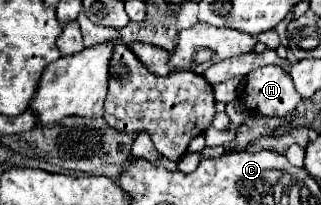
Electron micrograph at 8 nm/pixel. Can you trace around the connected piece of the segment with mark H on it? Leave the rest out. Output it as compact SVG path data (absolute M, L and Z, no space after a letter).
M263 66L247 74L243 100L247 108L261 116L285 116L301 100L291 76L281 66Z

